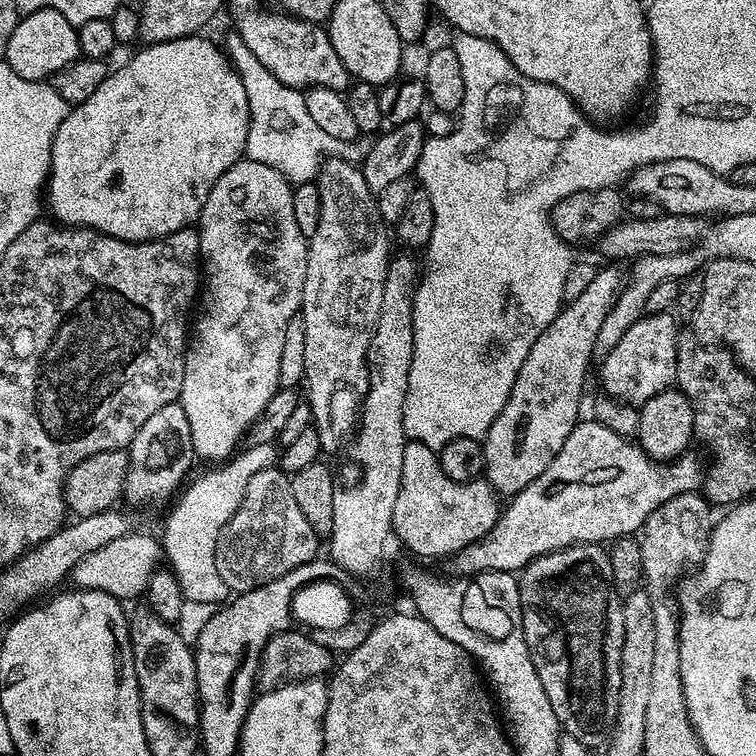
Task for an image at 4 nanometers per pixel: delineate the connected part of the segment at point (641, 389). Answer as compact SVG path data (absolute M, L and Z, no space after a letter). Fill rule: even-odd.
M671 311L643 315L618 341L618 346L606 354L599 365L600 384L607 395L623 404L645 404L654 394L662 394L676 382L677 317ZM676 319L676 320L675 320Z

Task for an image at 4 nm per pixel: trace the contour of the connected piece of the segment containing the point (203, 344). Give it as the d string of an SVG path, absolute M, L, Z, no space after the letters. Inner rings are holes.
M241 158L224 171L222 178L218 178L218 182L214 182L214 190L210 190L210 194L200 211L198 231L200 234L202 276L206 281L206 287L203 289L202 303L199 305L199 308L201 307L200 317L197 320L195 317L194 331L190 336L188 351L184 354L184 377L182 378L182 390L178 401L184 407L186 418L189 419L193 450L200 460L202 458L204 460L216 460L212 462L227 461L237 451L241 441L247 437L251 424L266 409L266 404L270 401L271 396L280 388L278 366L282 366L282 346L286 342L286 326L290 322L290 318L294 318L301 311L302 290L306 282L306 266L308 265L309 237L304 236L302 230L298 230L298 222L294 219L293 187L294 185L278 170L274 170L262 162Z

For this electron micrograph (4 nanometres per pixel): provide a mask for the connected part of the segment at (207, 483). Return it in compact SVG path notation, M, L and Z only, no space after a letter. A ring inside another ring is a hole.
M275 443L241 447L227 462L213 467L216 468L213 472L204 473L179 493L180 501L164 524L162 552L167 563L168 560L172 563L169 564L170 571L178 578L185 600L210 602L220 606L229 599L230 589L226 582L222 582L222 574L218 574L216 565L218 534L224 529L234 510L238 510L238 506L242 504L250 478L254 478L258 470L273 467L277 460L278 448Z

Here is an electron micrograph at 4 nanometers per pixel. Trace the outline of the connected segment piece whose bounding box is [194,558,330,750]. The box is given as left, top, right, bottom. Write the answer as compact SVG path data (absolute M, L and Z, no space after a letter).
M314 559L290 570L282 578L274 578L274 582L266 582L249 592L233 595L227 603L217 607L214 618L210 618L210 622L206 622L206 626L198 634L194 651L200 695L201 749L239 749L244 719L258 688L262 650L274 634L289 631L294 620L292 595L304 584L329 575L330 564L327 559L324 560Z

